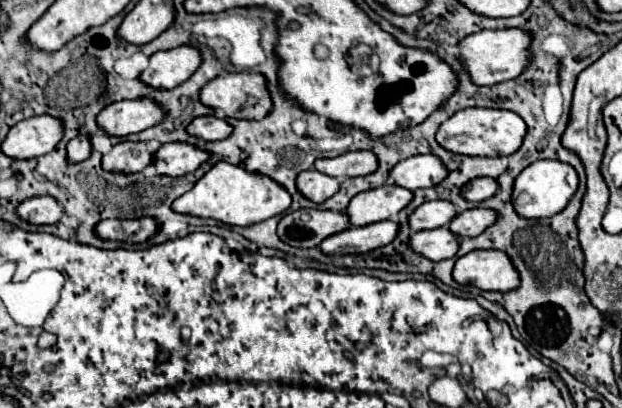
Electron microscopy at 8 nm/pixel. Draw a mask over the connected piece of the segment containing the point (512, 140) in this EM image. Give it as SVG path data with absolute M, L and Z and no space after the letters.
M461 109L453 117L449 117L437 131L437 143L451 153L469 155L469 157L503 157L511 155L521 147L521 141L527 133L525 121L513 113L503 109Z

